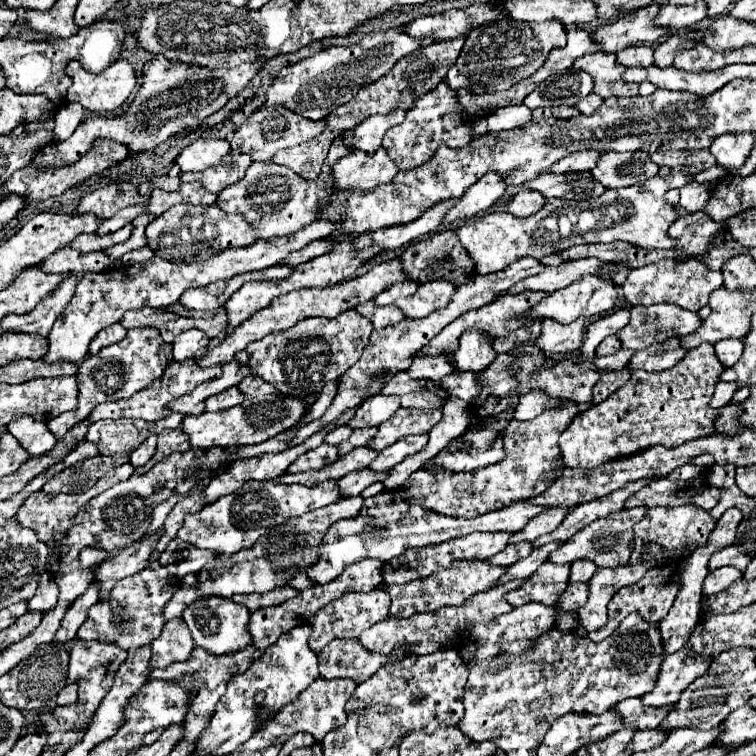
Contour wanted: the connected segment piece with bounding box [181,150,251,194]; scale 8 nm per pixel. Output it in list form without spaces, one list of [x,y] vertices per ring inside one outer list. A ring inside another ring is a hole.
[[[231,150],[227,156],[223,156],[221,164],[215,168],[209,168],[199,174],[181,174],[181,182],[193,182],[199,180],[205,190],[219,194],[225,186],[239,182],[245,176],[245,170],[251,166],[251,158],[245,156],[239,150]]]

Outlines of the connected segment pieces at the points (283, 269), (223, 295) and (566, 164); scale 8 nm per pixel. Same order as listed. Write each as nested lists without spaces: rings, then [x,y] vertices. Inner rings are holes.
[[[277,264],[277,266],[271,266],[263,272],[249,272],[249,274],[243,274],[241,280],[247,282],[247,280],[279,280],[279,278],[287,278],[291,272],[295,270],[295,266],[287,266],[287,264]]]
[[[231,280],[213,282],[209,286],[191,288],[191,290],[183,292],[183,296],[179,300],[187,308],[195,308],[195,310],[201,310],[201,312],[215,312],[217,308],[225,306],[225,302],[231,298],[231,292],[235,292],[235,290],[237,288],[231,286]]]
[[[595,150],[575,152],[575,154],[559,160],[557,164],[553,164],[547,172],[581,172],[581,170],[593,170],[595,164],[599,162],[601,154],[603,152],[595,152]]]

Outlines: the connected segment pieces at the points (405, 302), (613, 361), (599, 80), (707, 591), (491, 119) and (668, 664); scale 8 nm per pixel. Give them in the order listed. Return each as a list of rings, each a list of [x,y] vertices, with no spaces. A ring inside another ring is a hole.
[[[431,280],[431,282],[419,284],[413,296],[395,300],[395,306],[401,308],[407,318],[425,318],[431,312],[445,308],[455,292],[457,292],[457,286],[453,282]]]
[[[621,348],[619,352],[615,352],[611,356],[597,358],[595,366],[597,366],[597,370],[619,370],[619,368],[627,368],[627,364],[629,364],[629,360],[631,360],[633,354],[635,352],[627,352],[625,348]]]
[[[603,52],[585,54],[585,56],[577,58],[573,66],[577,70],[585,70],[587,74],[591,74],[591,78],[595,82],[593,92],[599,94],[601,98],[635,96],[639,90],[637,84],[627,84],[623,80],[625,66],[621,66],[615,60],[615,54],[603,54]]]
[[[723,566],[717,570],[711,570],[703,582],[703,596],[711,596],[717,592],[723,592],[725,588],[729,588],[735,580],[739,580],[743,576],[743,572],[739,572],[737,568],[731,566]]]
[[[525,104],[507,106],[507,108],[499,108],[499,110],[491,112],[485,120],[487,120],[487,126],[491,132],[513,130],[513,128],[525,126],[531,120],[531,110]]]
[[[683,646],[679,652],[665,656],[661,670],[659,670],[657,684],[655,684],[653,692],[649,692],[647,696],[641,698],[643,704],[645,706],[675,704],[675,700],[679,700],[681,692],[695,678],[699,678],[699,676],[703,676],[703,672],[707,672],[709,664],[711,664],[711,658],[693,654],[689,646]]]

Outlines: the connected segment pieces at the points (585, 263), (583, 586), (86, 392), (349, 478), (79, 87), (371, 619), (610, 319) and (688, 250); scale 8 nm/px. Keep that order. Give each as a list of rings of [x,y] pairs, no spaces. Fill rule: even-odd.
[[[581,258],[581,260],[569,260],[565,264],[545,268],[537,276],[531,276],[527,280],[521,280],[511,288],[511,294],[519,294],[525,290],[545,290],[545,292],[557,292],[561,288],[567,288],[575,280],[579,280],[585,274],[599,274],[599,268],[603,268],[605,262],[595,258]]]
[[[569,582],[563,596],[559,596],[559,604],[555,604],[557,612],[571,612],[577,616],[579,608],[587,602],[587,582]]]
[[[133,328],[127,332],[127,336],[113,346],[101,348],[99,356],[87,358],[77,372],[77,386],[79,386],[79,404],[71,412],[63,412],[59,418],[49,420],[47,426],[49,430],[59,438],[65,436],[65,432],[81,422],[85,416],[91,414],[91,410],[101,404],[101,402],[111,402],[111,400],[121,400],[127,396],[133,396],[135,392],[147,388],[153,380],[157,380],[167,364],[173,360],[171,356],[171,344],[163,342],[159,330],[155,328]]]
[[[363,468],[359,472],[349,472],[347,476],[343,476],[339,480],[341,496],[359,496],[367,486],[375,484],[377,480],[383,482],[387,476],[389,476],[389,470],[387,472],[375,472],[371,468]]]
[[[127,60],[113,62],[101,74],[91,74],[79,62],[69,62],[67,68],[65,68],[65,72],[73,80],[73,84],[71,84],[69,92],[67,92],[67,102],[79,102],[85,110],[89,110],[93,114],[99,114],[99,116],[115,114],[125,104],[125,100],[131,96],[135,84],[137,84],[133,66]]]
[[[375,588],[367,594],[363,592],[347,592],[347,596],[341,596],[339,600],[333,600],[331,604],[323,606],[311,620],[309,624],[313,626],[313,636],[309,638],[309,646],[319,652],[325,644],[329,644],[335,638],[357,638],[363,630],[371,628],[375,622],[383,620],[389,616],[389,604],[391,598],[383,588]]]
[[[621,308],[605,318],[599,318],[597,322],[593,322],[589,328],[587,328],[587,334],[585,334],[585,342],[581,346],[581,354],[585,358],[591,358],[595,348],[599,346],[599,342],[611,334],[617,334],[625,324],[629,322],[629,308]]]
[[[693,212],[679,216],[675,224],[669,228],[669,236],[675,238],[675,254],[679,262],[687,262],[689,258],[707,260],[707,244],[711,244],[711,236],[727,230],[727,220],[711,220],[705,212]]]

